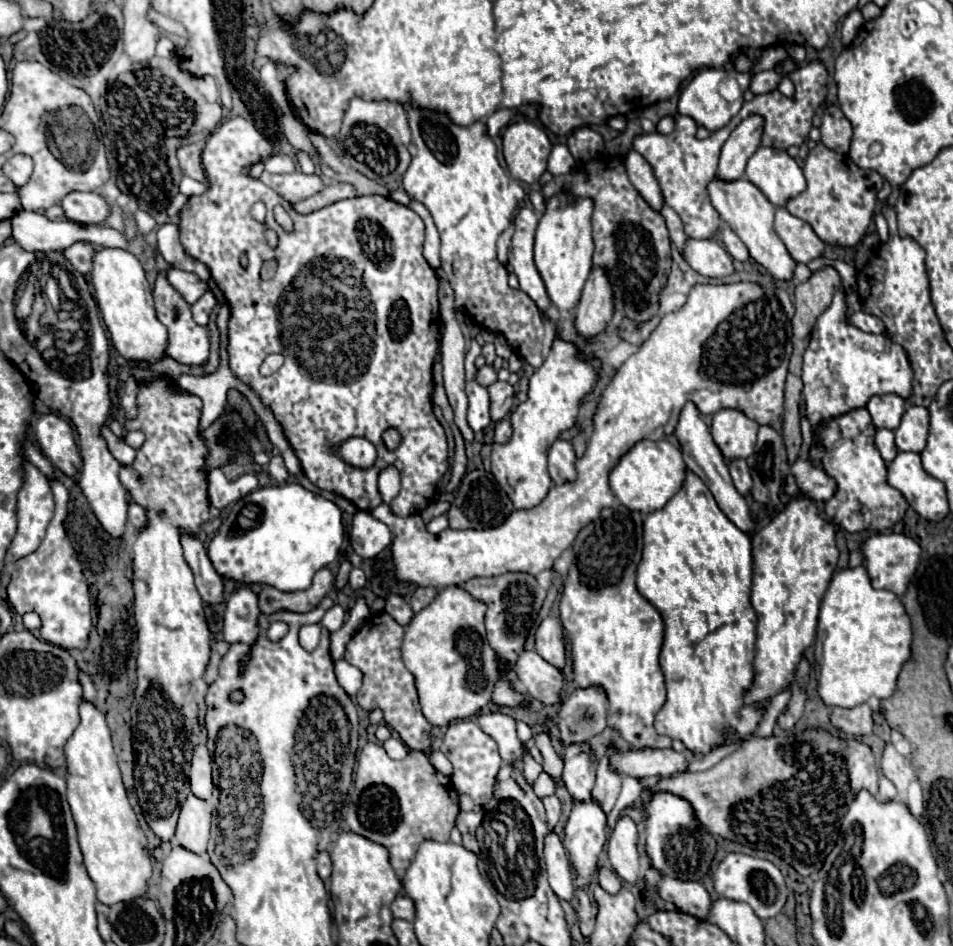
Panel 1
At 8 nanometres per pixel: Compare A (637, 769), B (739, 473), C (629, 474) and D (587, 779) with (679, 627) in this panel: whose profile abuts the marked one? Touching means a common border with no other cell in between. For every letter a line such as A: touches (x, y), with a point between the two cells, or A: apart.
A: touches (691, 752)
B: apart
C: touches (670, 498)
D: apart

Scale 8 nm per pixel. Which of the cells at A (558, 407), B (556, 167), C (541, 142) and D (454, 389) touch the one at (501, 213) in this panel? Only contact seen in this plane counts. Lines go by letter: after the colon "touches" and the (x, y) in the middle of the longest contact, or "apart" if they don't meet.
A: touches (544, 358)
B: apart
C: touches (513, 177)
D: touches (453, 293)

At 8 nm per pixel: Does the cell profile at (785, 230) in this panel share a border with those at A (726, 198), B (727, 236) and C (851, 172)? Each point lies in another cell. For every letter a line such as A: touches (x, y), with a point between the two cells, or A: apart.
A: touches (781, 239)
B: apart
C: touches (806, 223)

